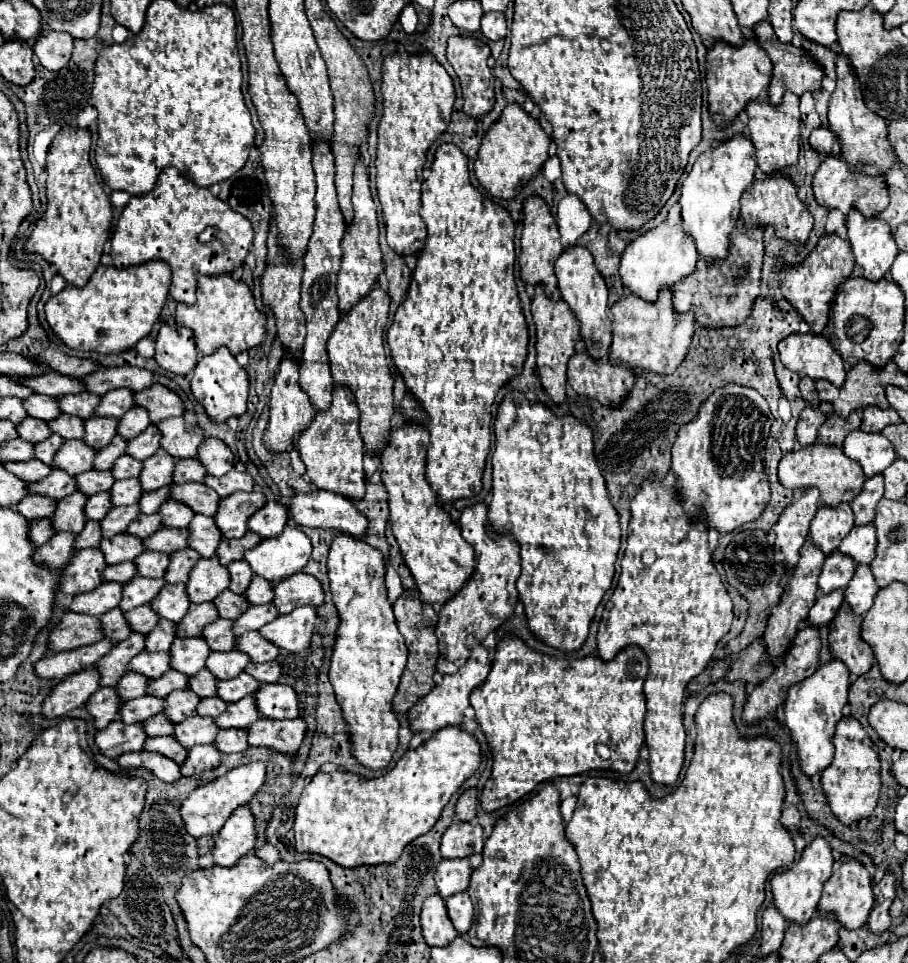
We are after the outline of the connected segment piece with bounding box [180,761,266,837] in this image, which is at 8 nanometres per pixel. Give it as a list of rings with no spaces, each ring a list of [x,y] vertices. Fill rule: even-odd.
[[[262,761],[254,763],[244,763],[232,771],[228,771],[222,777],[216,777],[214,781],[196,787],[186,799],[184,805],[180,805],[180,815],[184,821],[186,831],[192,837],[202,837],[202,835],[216,835],[220,831],[220,825],[230,817],[230,813],[242,805],[246,805],[252,795],[262,787],[266,779],[266,765]]]

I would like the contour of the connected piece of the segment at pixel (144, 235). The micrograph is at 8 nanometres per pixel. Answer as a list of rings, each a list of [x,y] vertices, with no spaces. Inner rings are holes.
[[[164,169],[152,193],[132,197],[124,207],[110,239],[110,257],[118,269],[160,259],[172,269],[170,297],[178,303],[192,305],[196,299],[196,273],[224,275],[244,265],[254,239],[252,225],[246,217],[232,211],[228,203],[214,197],[206,187],[188,181],[178,169]],[[206,227],[216,227],[214,243],[200,243],[198,235]]]

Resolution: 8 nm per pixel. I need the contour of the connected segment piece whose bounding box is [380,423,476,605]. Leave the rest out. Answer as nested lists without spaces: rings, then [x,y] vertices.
[[[400,425],[392,429],[390,445],[382,451],[382,481],[388,491],[390,521],[394,537],[400,545],[404,563],[408,565],[416,587],[420,591],[420,601],[424,603],[446,603],[450,601],[474,575],[476,557],[474,549],[460,535],[460,527],[450,519],[450,515],[438,507],[436,493],[424,477],[426,469],[426,447],[428,429],[424,425]]]

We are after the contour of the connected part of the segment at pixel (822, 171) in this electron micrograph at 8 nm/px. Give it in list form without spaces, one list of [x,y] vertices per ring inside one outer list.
[[[828,157],[822,161],[818,171],[814,173],[812,189],[814,189],[814,199],[818,205],[822,205],[826,211],[838,209],[844,213],[844,217],[848,217],[852,209],[858,209],[864,217],[876,217],[880,211],[888,207],[888,187],[882,175],[876,175],[876,177],[854,175],[848,169],[846,161],[836,159],[836,157]]]

